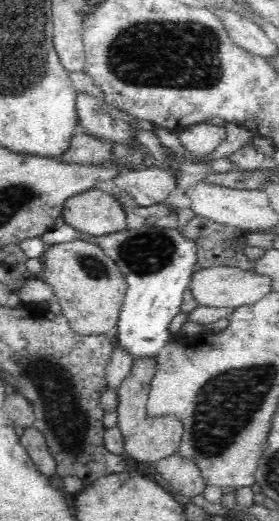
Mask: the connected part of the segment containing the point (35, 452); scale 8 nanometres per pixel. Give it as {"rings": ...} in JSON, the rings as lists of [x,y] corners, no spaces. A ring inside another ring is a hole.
{"rings":[[[30,426],[21,430],[20,443],[25,447],[36,468],[44,477],[49,478],[56,474],[57,462],[46,444],[44,434],[39,429]]]}

